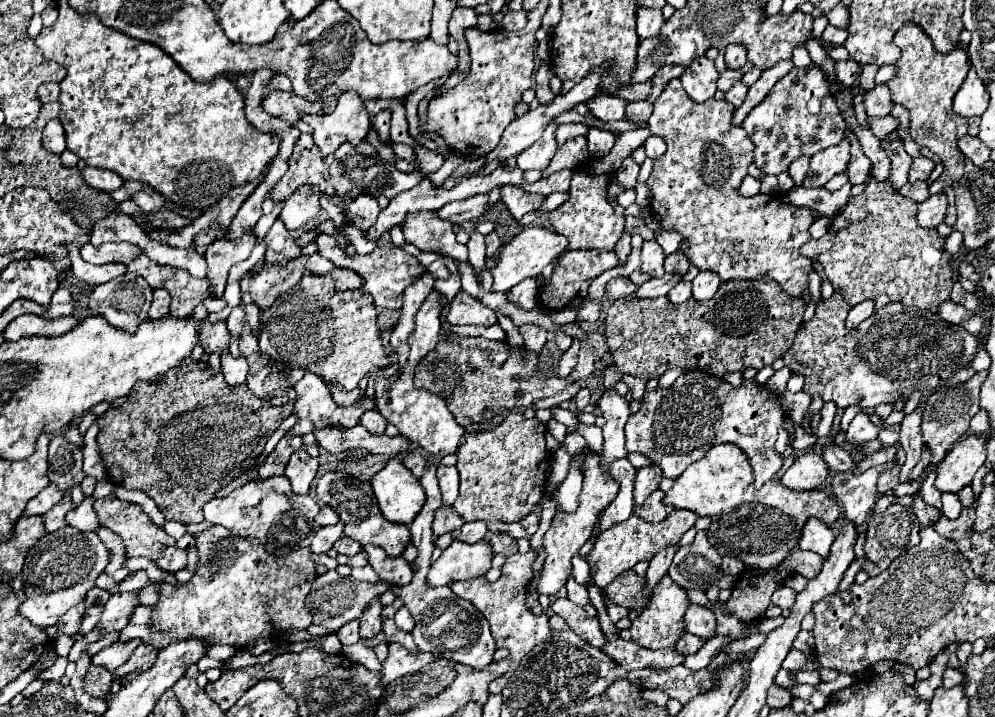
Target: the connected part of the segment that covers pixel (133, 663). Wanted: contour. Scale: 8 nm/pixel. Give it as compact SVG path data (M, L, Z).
M139 646L135 652L133 652L133 656L123 664L123 666L119 666L113 674L115 676L125 676L125 674L131 674L131 672L135 672L139 666L143 666L145 662L155 662L155 658L157 658L157 654L159 654L159 650L155 650L155 646Z

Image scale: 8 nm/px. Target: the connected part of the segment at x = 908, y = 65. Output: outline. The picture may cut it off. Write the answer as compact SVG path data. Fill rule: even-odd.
M907 24L895 34L895 44L903 50L897 62L897 76L887 82L893 92L893 102L909 110L909 134L917 144L923 144L943 162L943 174L929 186L929 192L941 192L945 186L959 182L963 176L963 154L957 148L957 140L967 134L967 118L961 118L953 112L953 96L961 88L967 72L969 60L961 48L955 48L953 54L939 54L933 50L931 38L923 34L919 26Z

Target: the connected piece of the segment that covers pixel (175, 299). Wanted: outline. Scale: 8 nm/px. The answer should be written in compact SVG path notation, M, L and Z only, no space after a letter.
M143 252L137 256L129 266L129 272L135 272L147 280L151 288L167 288L171 294L171 316L173 318L187 318L191 310L201 304L205 298L215 298L215 292L211 290L211 282L207 278L199 280L193 278L183 268L173 266L161 266L147 258Z

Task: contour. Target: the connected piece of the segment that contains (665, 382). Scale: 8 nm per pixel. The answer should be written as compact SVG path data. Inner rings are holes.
M673 368L673 370L667 370L661 378L659 378L659 388L669 388L675 380L677 380L677 376L681 376L685 370L683 368Z

